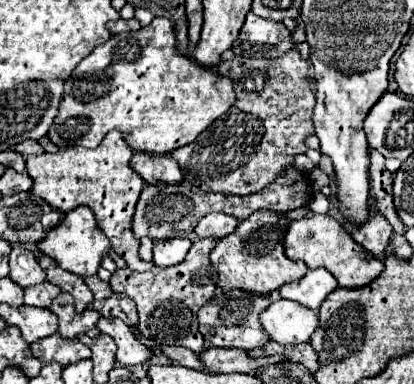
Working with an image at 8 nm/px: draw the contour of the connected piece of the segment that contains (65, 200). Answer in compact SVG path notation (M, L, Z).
M112 130L104 136L98 148L88 150L82 146L66 146L58 152L44 152L40 156L26 156L26 170L34 180L32 194L46 200L60 212L70 212L76 206L92 208L100 230L110 240L114 252L126 260L130 270L144 272L154 266L138 256L138 240L132 236L132 214L136 200L144 188L144 180L130 168L132 148L124 142L120 130Z

